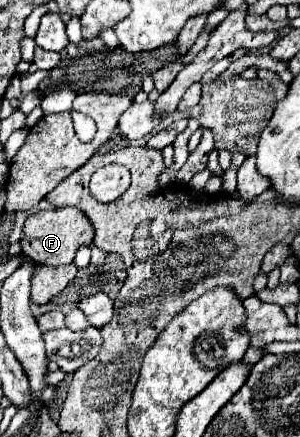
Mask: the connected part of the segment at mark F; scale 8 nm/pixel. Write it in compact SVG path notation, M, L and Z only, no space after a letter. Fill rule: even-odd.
M63 207L63 209L49 209L41 211L37 215L31 215L25 223L25 233L21 237L23 253L31 259L35 259L41 265L69 265L75 259L75 253L83 245L93 243L93 225L85 215L81 215L81 209L77 207Z

